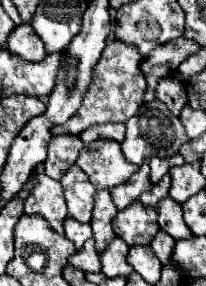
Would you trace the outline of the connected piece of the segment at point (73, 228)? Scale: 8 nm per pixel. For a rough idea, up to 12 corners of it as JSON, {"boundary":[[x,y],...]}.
{"boundary":[[65,218],[65,236],[81,250],[91,238],[89,224]]}

